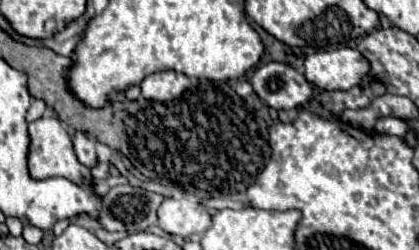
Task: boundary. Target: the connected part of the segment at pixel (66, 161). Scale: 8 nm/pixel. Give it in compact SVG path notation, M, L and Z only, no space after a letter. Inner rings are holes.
M41 117L33 123L29 123L29 137L31 137L31 145L29 145L29 173L33 179L49 179L49 177L65 177L77 185L89 185L91 181L91 173L89 167L85 167L83 163L77 161L75 153L73 153L73 145L71 145L71 137L67 133L67 129L63 127L63 123L59 119L53 117Z

